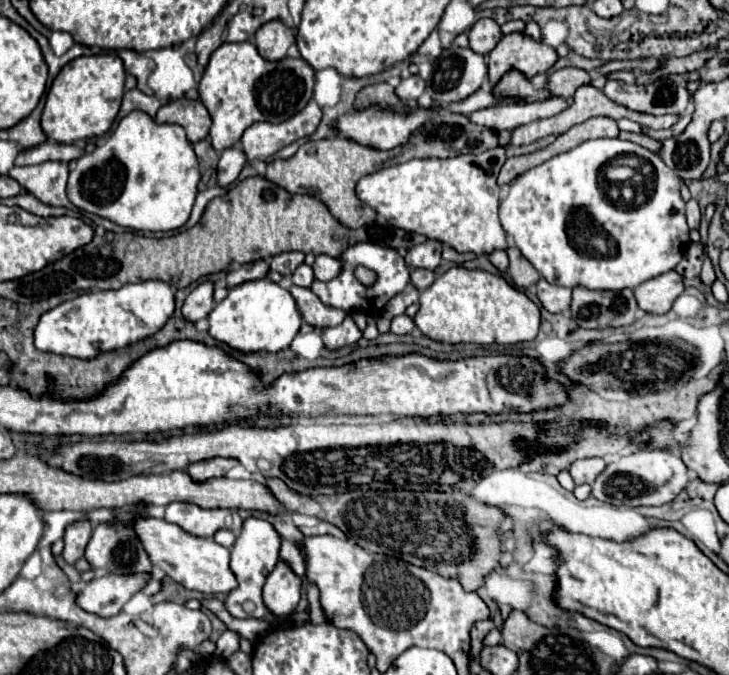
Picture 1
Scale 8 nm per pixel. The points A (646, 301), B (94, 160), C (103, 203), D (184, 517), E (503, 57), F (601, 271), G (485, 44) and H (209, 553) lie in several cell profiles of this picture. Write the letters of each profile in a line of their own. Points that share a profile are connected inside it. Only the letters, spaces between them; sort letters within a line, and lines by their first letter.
A
B C
D
E
F
G
H

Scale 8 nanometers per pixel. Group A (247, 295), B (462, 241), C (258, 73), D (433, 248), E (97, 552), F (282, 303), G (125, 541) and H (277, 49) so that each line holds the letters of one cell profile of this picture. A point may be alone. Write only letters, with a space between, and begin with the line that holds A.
A F
B
C
D
E G
H

